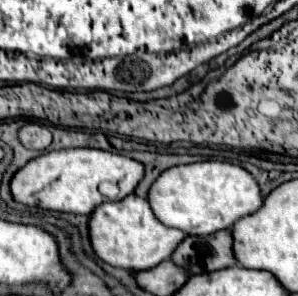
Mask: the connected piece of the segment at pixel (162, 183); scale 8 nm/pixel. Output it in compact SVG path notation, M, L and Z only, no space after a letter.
M201 161L165 169L149 187L147 201L163 225L181 229L187 235L209 235L231 229L233 221L257 211L263 205L263 195L253 175L243 167L223 161Z

